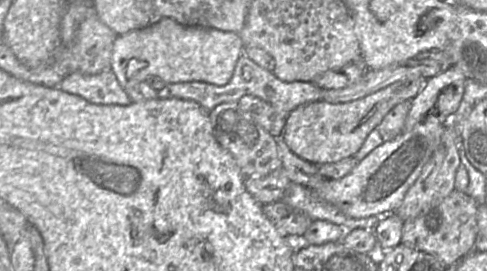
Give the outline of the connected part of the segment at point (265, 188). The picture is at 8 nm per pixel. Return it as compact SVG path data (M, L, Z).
M283 167L265 176L245 177L244 179L247 191L260 204L282 201L290 183L291 180Z

